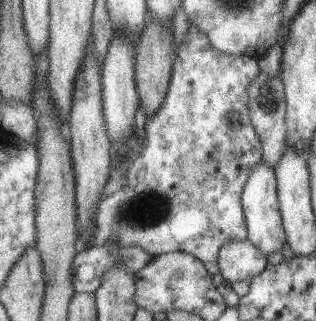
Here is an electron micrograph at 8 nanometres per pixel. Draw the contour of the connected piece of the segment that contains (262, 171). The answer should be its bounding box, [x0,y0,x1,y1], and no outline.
[239,160,286,256]

